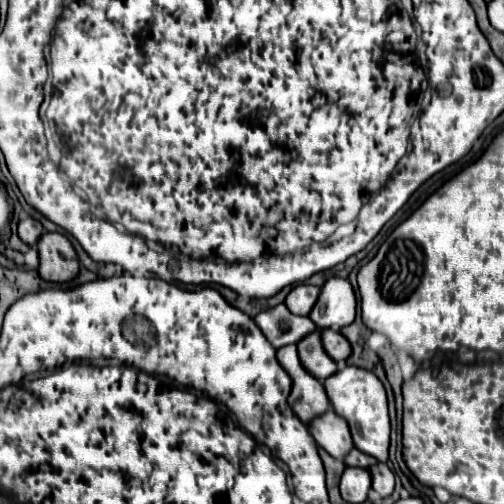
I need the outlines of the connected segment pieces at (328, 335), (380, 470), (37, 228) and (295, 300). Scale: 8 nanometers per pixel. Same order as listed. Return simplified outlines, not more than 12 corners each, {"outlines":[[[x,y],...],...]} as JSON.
{"outlines":[[[322,330],[328,356],[344,362],[352,354],[350,342],[336,330]],[[386,464],[370,466],[372,488],[382,498],[394,490],[394,474]],[[22,218],[18,236],[24,244],[34,246],[44,228],[34,218]],[[298,284],[286,296],[292,314],[308,316],[320,294],[318,286]]]}

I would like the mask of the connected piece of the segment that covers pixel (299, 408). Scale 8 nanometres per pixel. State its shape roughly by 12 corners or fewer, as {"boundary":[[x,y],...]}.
{"boundary":[[296,344],[276,352],[292,378],[290,408],[308,424],[328,396],[296,356]]}

